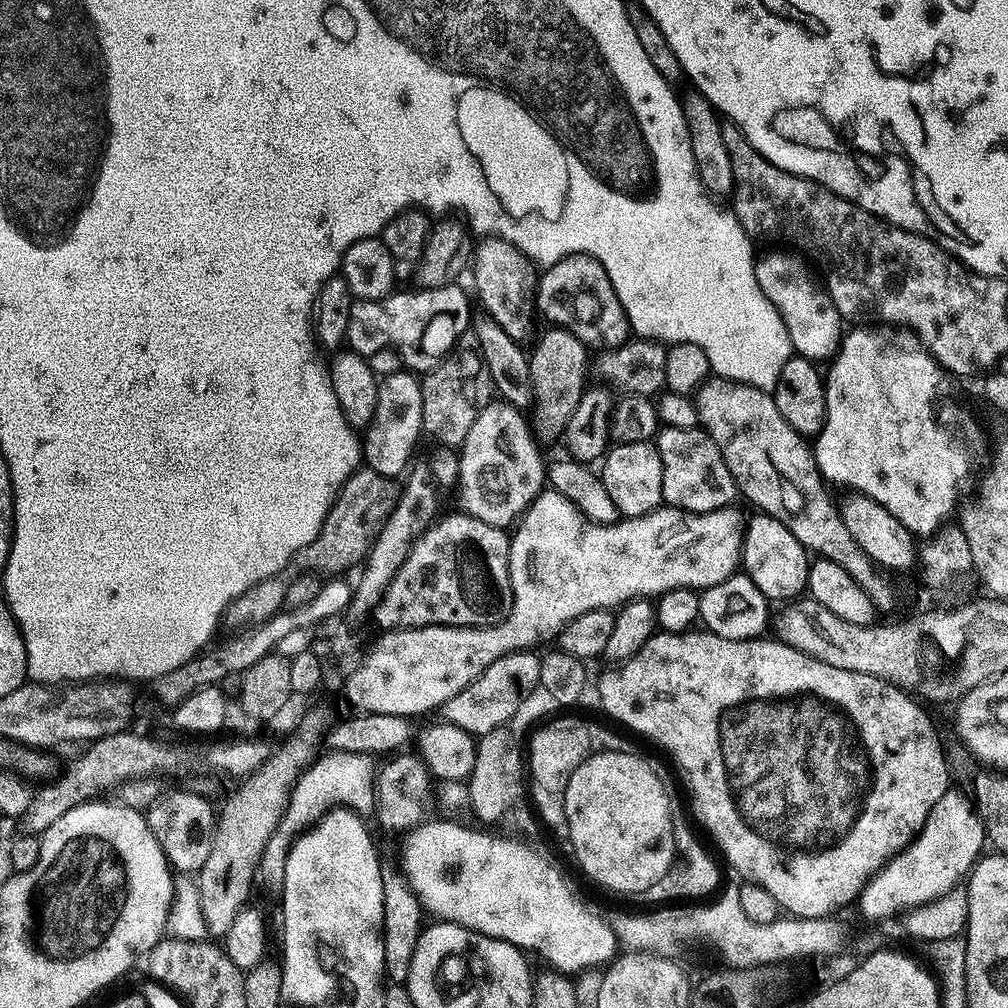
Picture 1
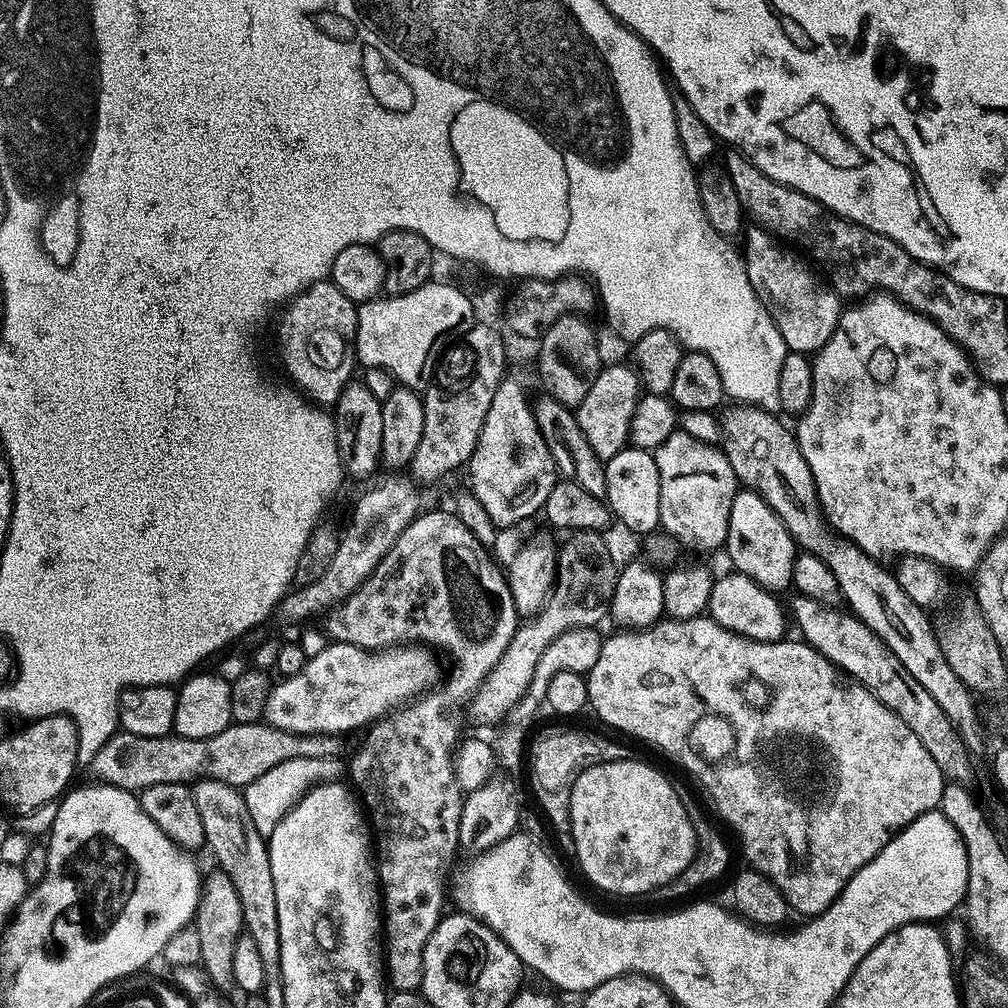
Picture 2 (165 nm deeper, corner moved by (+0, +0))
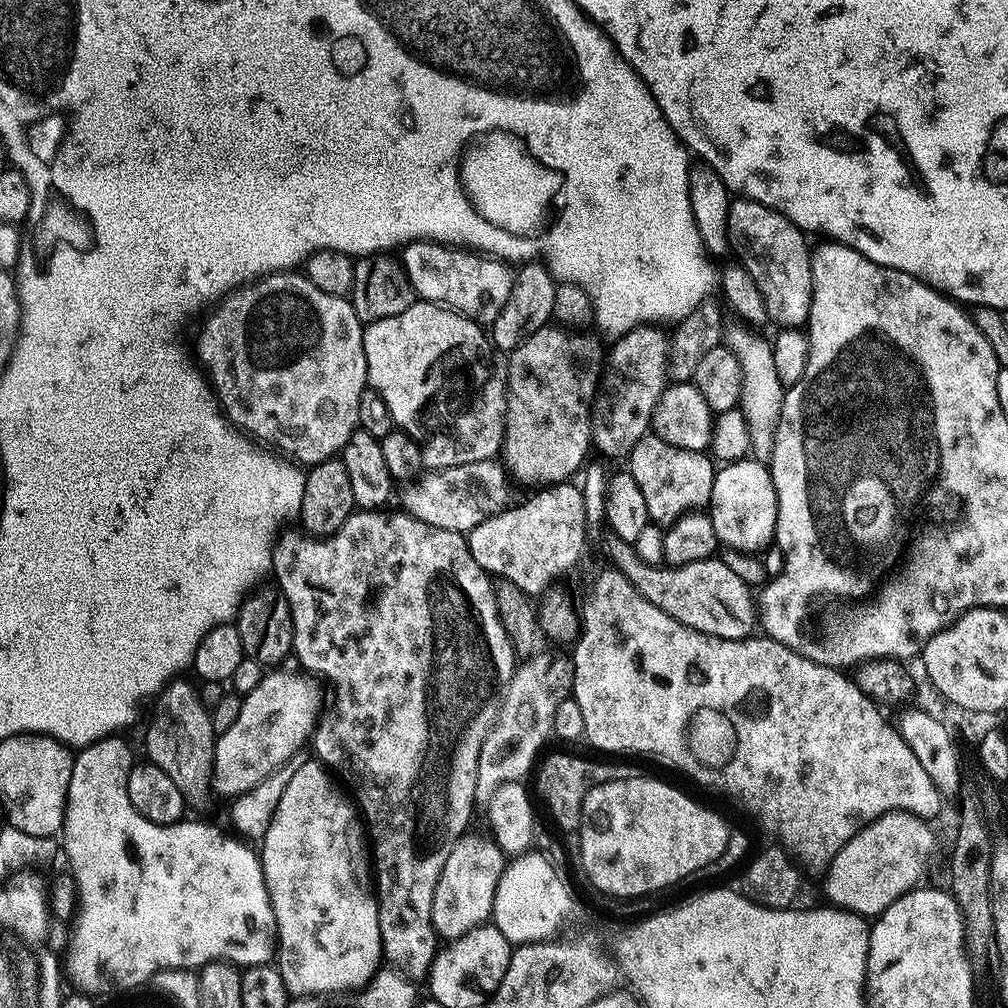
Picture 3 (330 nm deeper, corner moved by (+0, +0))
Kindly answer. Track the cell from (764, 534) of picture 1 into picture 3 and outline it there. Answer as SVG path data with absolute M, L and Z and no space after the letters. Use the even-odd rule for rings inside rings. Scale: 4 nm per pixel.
M745 458L725 463L724 468L712 477L712 498L710 517L719 543L725 549L738 552L759 553L773 543L776 535L776 488L772 484L772 473L756 458Z

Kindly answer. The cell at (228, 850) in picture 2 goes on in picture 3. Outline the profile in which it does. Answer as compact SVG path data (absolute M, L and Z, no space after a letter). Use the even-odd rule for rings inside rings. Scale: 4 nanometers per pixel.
M178 678L165 685L158 699L162 712L149 726L144 742L145 756L149 763L158 766L174 781L174 786L182 792L185 805L189 809L208 810L214 797L215 741L209 711L201 703L201 697L184 679Z

